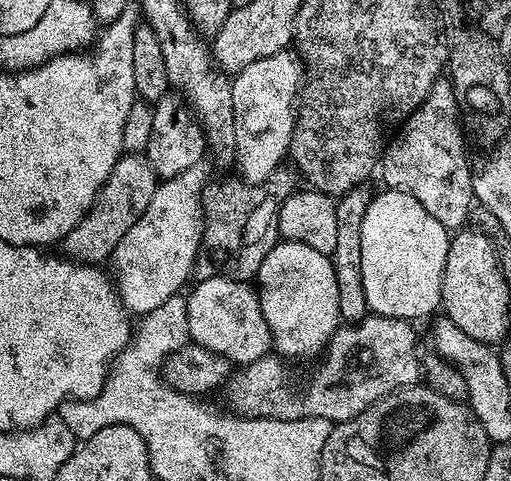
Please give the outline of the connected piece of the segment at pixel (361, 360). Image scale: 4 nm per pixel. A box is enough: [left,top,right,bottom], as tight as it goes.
[220,315,424,423]

